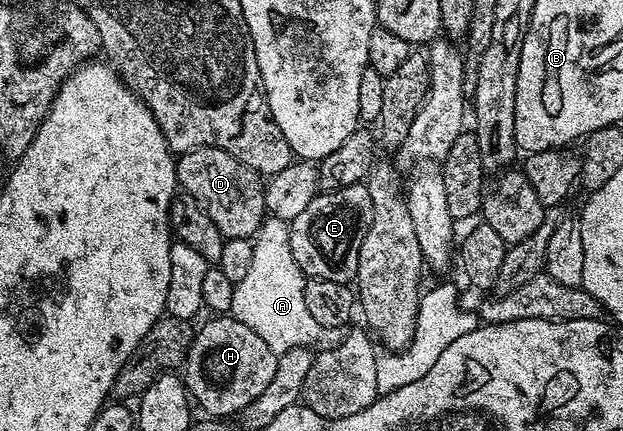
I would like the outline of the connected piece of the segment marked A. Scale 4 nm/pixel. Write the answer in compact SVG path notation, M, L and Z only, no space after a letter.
M264 219L253 237L253 263L245 278L235 285L230 311L237 322L249 326L249 330L253 330L253 334L257 334L257 338L261 338L261 342L276 354L294 348L311 348L319 343L322 345L325 336L321 322L316 322L305 306L307 280L293 258L289 246L290 233L288 221Z

